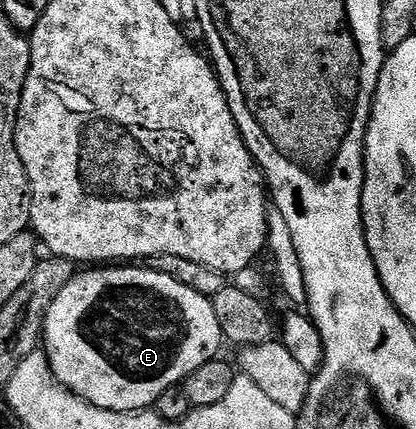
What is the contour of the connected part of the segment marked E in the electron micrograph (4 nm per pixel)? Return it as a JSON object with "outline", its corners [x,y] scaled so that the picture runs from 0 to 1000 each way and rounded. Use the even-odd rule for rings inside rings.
{"outline":[[[240,618],[228,627],[195,632],[202,632],[195,641],[192,634],[175,639],[115,713],[115,727],[101,746],[101,818],[115,825],[111,844],[125,865],[127,883],[216,944],[257,958],[322,960],[373,951],[380,925],[389,925],[399,907],[440,895],[442,881],[466,869],[466,860],[495,851],[531,825],[529,800],[541,797],[538,769],[524,758],[524,730],[514,730],[514,711],[502,690],[454,674],[447,664],[438,664],[438,655],[418,655],[418,646],[399,646],[399,636],[380,636],[353,618]]]}

